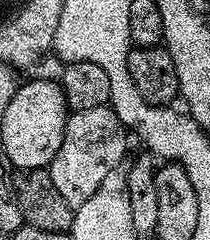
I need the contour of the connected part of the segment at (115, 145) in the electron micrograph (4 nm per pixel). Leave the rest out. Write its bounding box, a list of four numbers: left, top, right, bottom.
[48,105,128,205]

